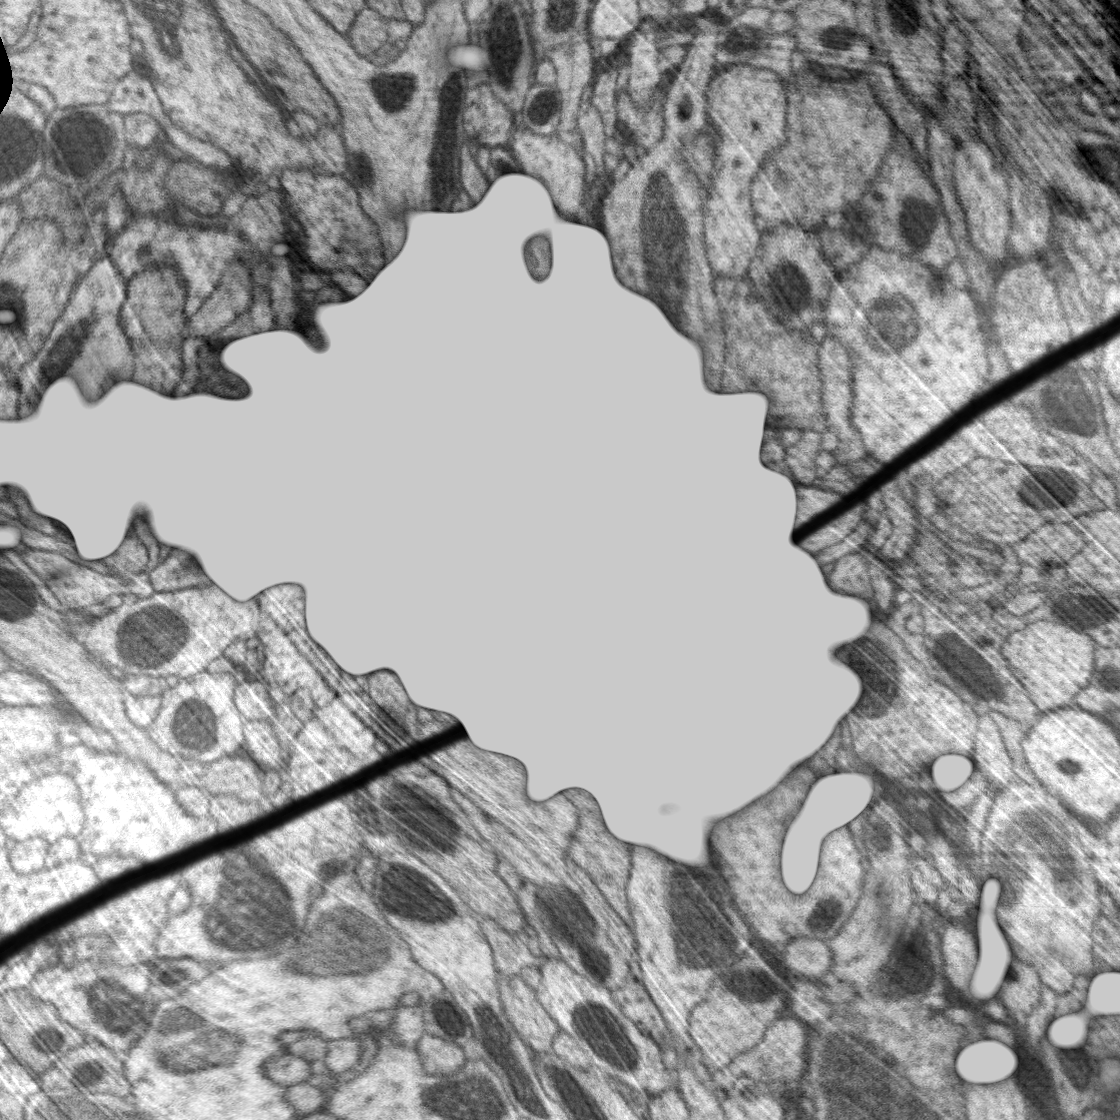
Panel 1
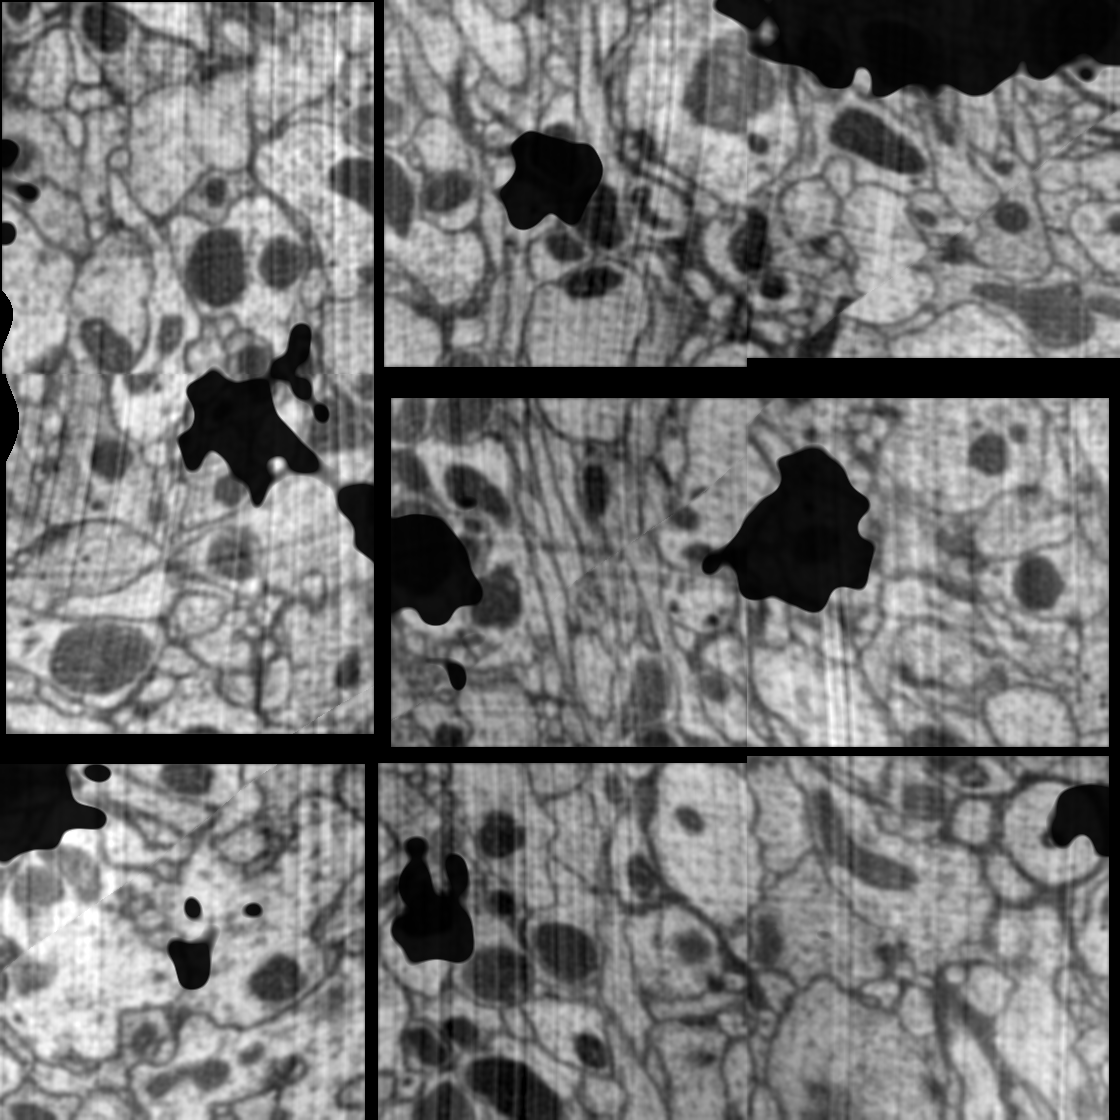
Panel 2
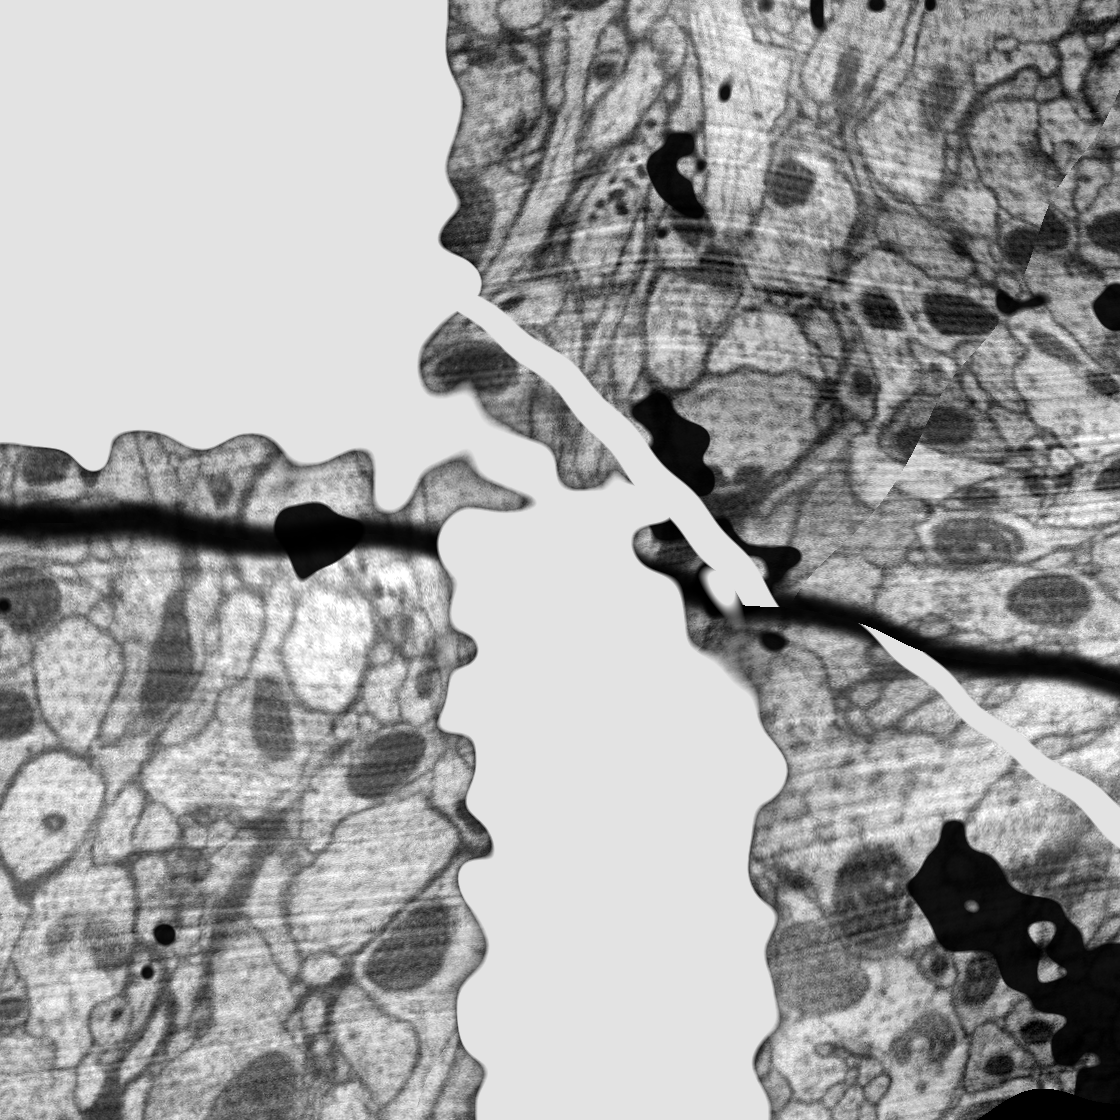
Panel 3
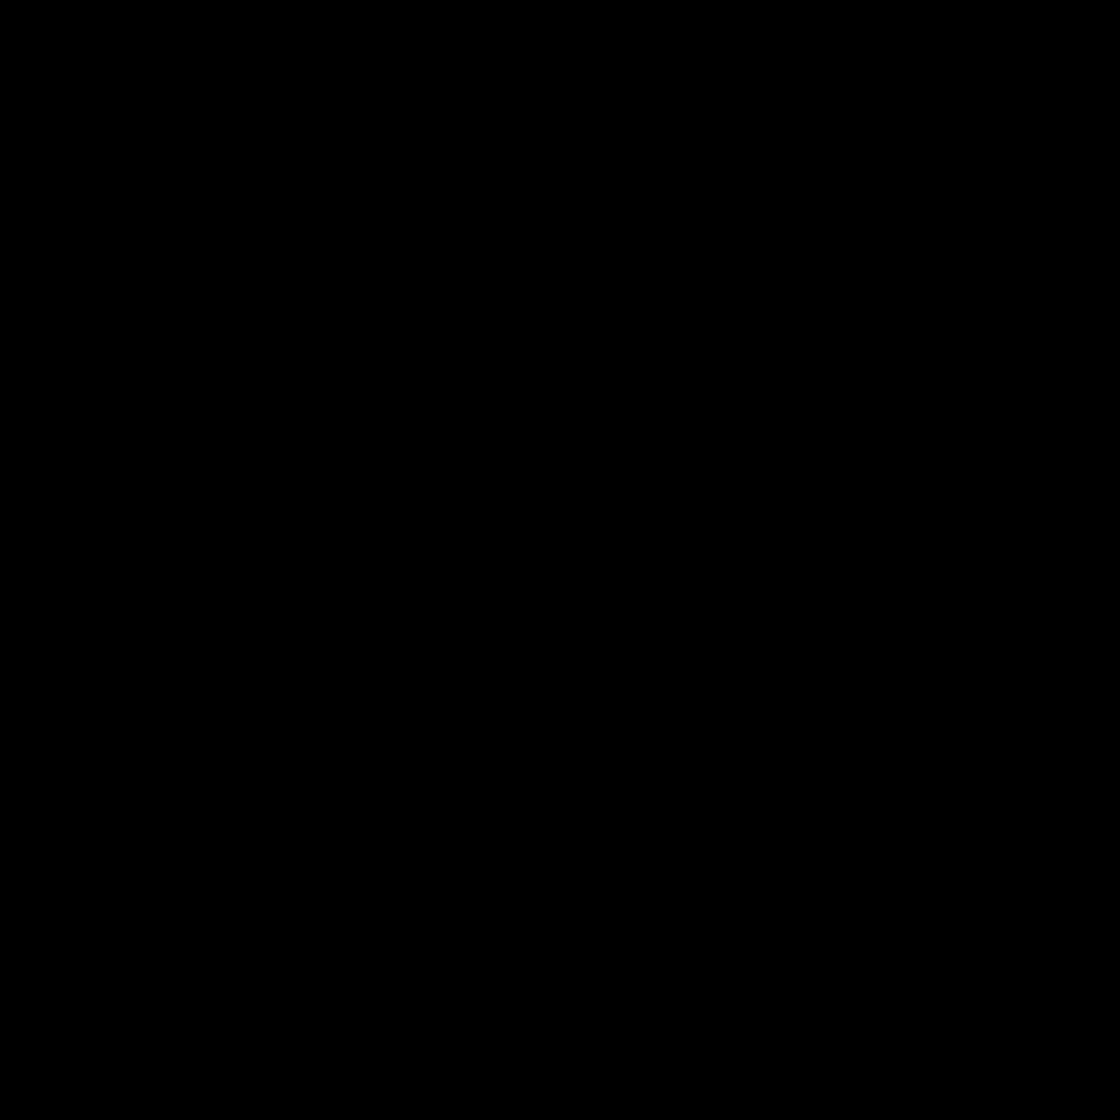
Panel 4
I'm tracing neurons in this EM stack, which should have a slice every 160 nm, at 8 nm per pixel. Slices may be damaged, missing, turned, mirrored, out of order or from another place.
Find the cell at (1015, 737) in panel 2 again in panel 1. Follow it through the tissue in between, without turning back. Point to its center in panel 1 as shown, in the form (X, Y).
(1051, 659)

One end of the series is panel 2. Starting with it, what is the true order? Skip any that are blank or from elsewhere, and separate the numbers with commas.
2, 3, 1

